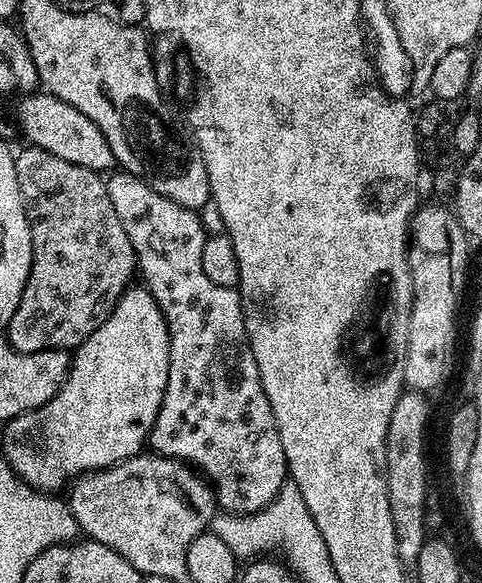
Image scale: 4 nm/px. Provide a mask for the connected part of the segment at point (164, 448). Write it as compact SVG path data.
M113 172L108 175L105 187L111 196L111 205L115 207L119 221L127 232L127 237L131 239L131 244L135 248L137 257L137 269L140 281L145 289L155 296L155 302L165 317L167 332L169 333L169 371L167 372L167 388L159 408L159 416L153 425L153 431L149 433L148 449L154 454L161 454L164 458L177 458L181 462L188 462L190 466L196 468L207 479L210 486L215 491L218 507L222 511L230 514L253 514L257 510L262 510L283 488L287 481L287 463L283 456L283 440L279 440L279 428L275 424L275 416L271 412L271 404L267 400L267 392L263 392L263 384L259 376L259 368L255 364L255 356L249 347L249 338L245 334L245 313L241 307L241 296L237 290L231 288L219 288L219 284L211 284L211 280L203 272L203 244L207 233L201 223L201 215L196 210L188 210L175 200L169 200L155 188L148 186L142 178L135 177L134 174L124 172Z

